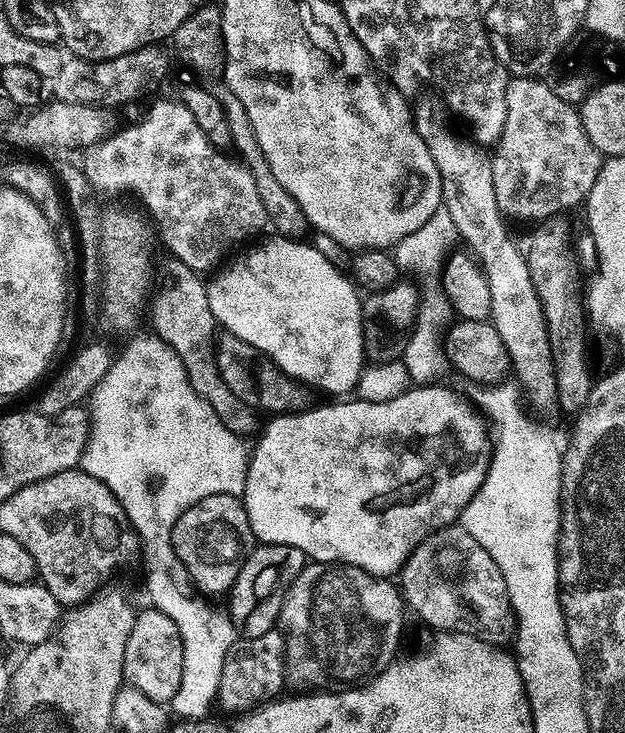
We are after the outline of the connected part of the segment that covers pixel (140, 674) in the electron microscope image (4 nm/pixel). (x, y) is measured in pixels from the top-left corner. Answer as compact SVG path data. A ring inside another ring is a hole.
M154 607L145 608L145 612L137 611L134 626L126 638L124 678L131 687L146 694L146 698L167 705L174 698L174 694L178 694L178 686L182 686L182 634L169 616L162 614Z

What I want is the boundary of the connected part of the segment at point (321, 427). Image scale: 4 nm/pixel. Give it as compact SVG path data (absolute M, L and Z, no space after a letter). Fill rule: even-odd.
M412 386L392 401L368 402L359 398L348 398L343 402L328 402L321 408L309 406L303 412L286 412L276 414L272 420L263 425L254 447L248 458L248 473L244 487L244 509L252 527L253 537L260 544L281 544L282 546L298 546L309 561L322 564L352 564L369 572L371 576L392 578L399 573L408 561L408 556L427 538L431 532L455 524L467 503L474 498L475 492L483 484L490 457L490 432L485 419L471 403L468 404L456 392L438 386ZM456 448L464 455L460 468L456 468Z

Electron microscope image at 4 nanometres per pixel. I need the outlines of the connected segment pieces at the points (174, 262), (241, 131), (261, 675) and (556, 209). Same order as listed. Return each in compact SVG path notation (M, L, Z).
M172 258L169 261L164 277L161 280L159 277L158 280L161 288L155 289L150 300L151 331L159 340L166 342L166 346L170 346L174 354L178 354L190 386L209 404L214 414L222 418L222 426L226 426L226 430L241 438L249 438L248 436L252 435L255 437L262 428L261 417L256 409L246 406L242 398L230 394L230 386L226 386L226 382L222 382L222 374L218 374L216 353L212 345L218 332L218 325L210 310L207 283L181 260Z
M217 80L217 82L212 84L209 83L208 89L209 92L218 98L219 102L222 103L223 109L226 110L233 147L237 148L239 152L237 155L241 158L241 161L246 164L251 172L251 176L255 178L255 186L258 189L259 198L262 200L262 204L266 209L271 227L274 226L276 228L274 230L279 235L284 235L289 238L303 237L305 230L308 230L309 222L305 218L301 207L298 206L298 202L283 190L282 184L278 182L273 174L273 170L270 169L269 162L266 161L265 155L262 154L262 148L258 146L253 127L250 126L250 120L246 115L246 108L242 105L242 102L234 96L233 92L229 90L224 81Z
M273 630L258 638L241 639L228 651L226 662L222 666L222 678L216 695L219 707L228 712L243 714L265 701L271 702L286 688L284 674L284 634Z
M512 78L507 81L506 122L500 139L494 145L496 157L492 156L492 181L494 198L498 198L501 216L512 220L539 222L548 217L567 213L567 208L576 208L587 201L590 190L600 173L602 157L593 146L580 121L580 113L568 104L540 78Z

